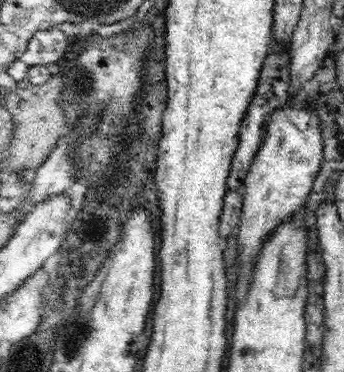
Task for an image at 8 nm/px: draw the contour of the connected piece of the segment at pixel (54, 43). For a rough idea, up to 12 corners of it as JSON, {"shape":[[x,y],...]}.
{"shape":[[57,27],[37,31],[21,59],[61,63],[68,41]]}

